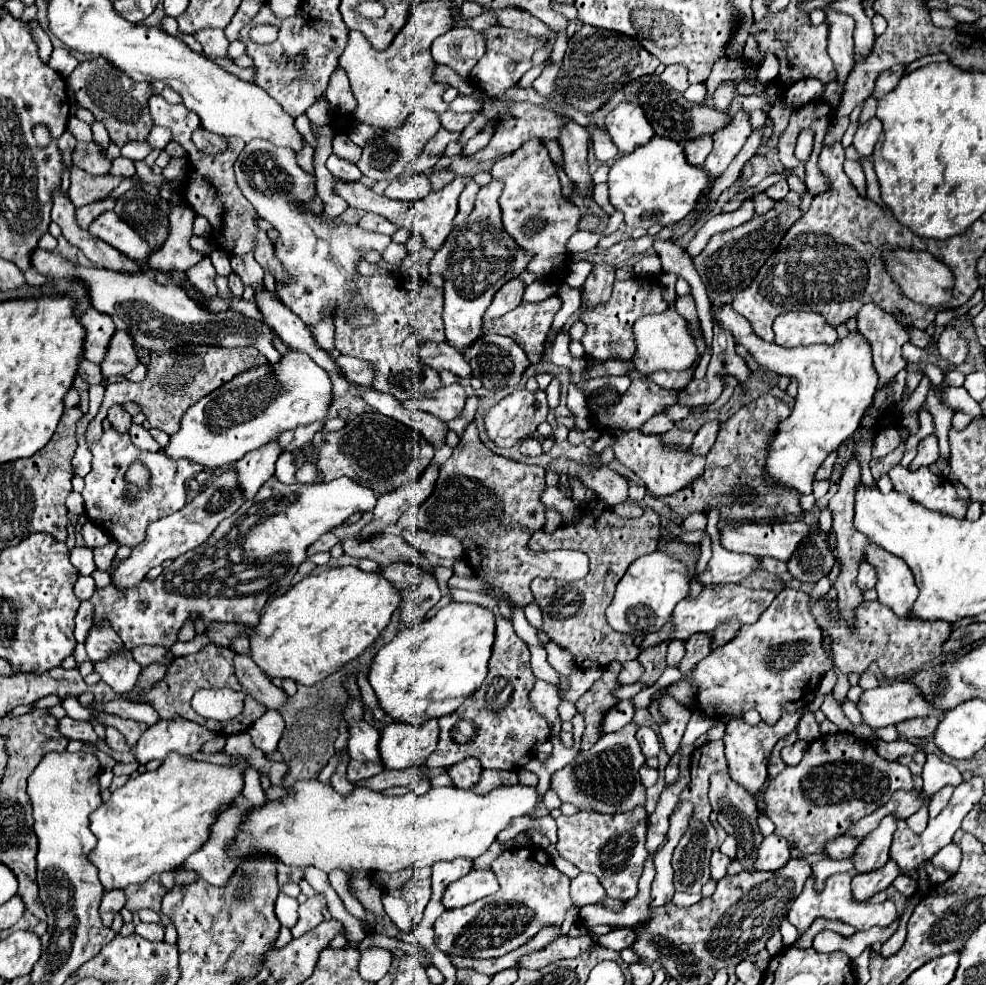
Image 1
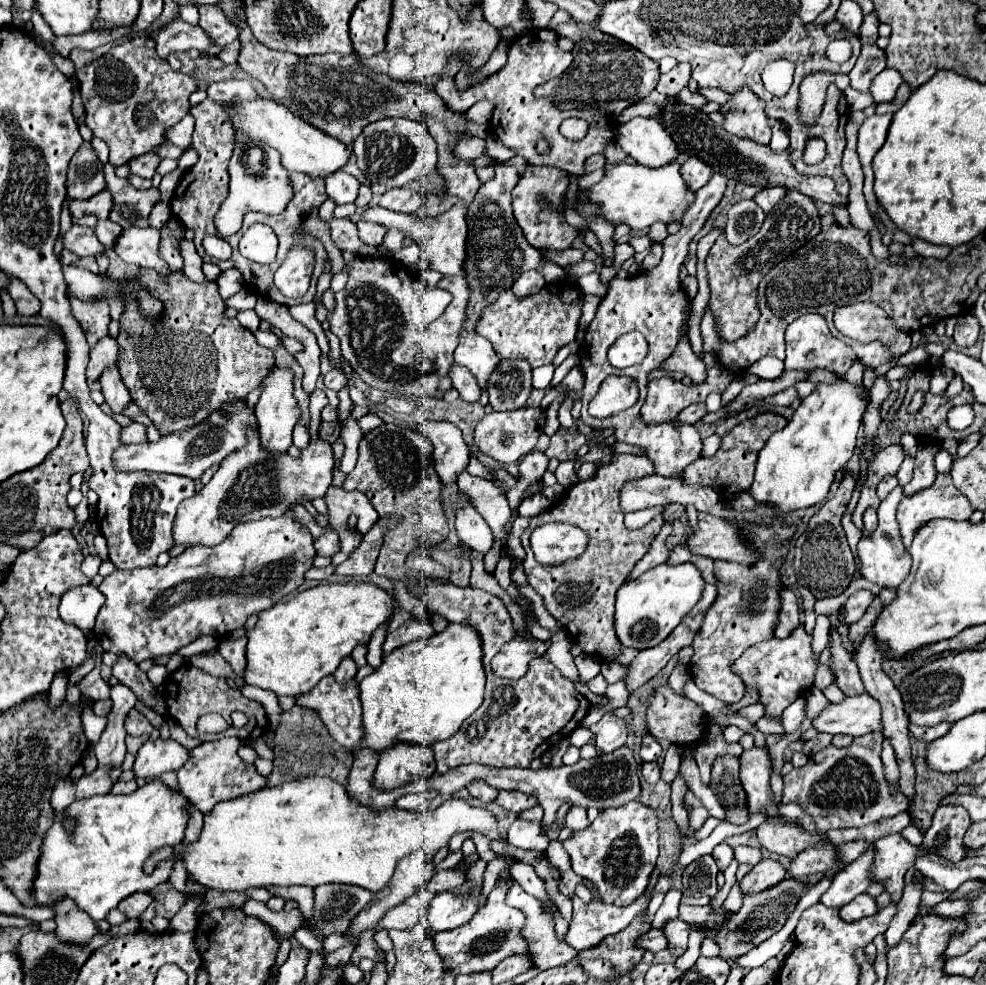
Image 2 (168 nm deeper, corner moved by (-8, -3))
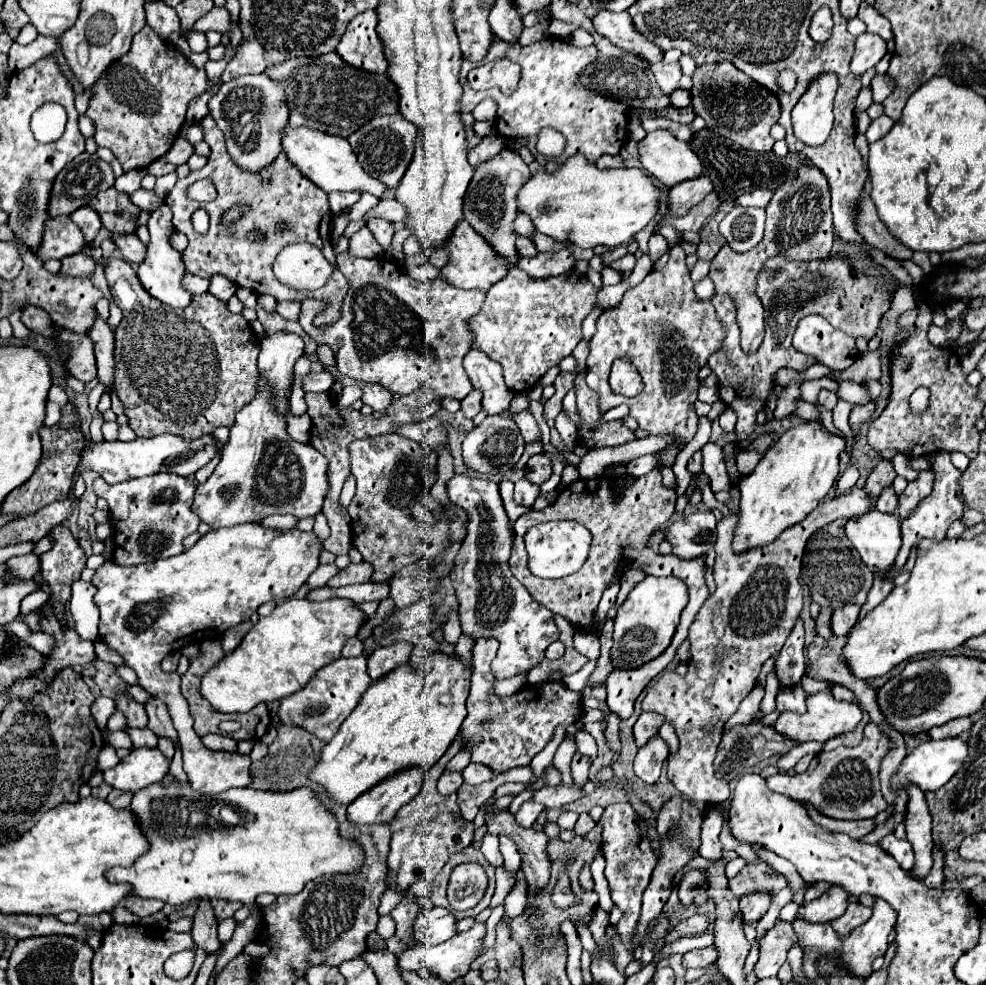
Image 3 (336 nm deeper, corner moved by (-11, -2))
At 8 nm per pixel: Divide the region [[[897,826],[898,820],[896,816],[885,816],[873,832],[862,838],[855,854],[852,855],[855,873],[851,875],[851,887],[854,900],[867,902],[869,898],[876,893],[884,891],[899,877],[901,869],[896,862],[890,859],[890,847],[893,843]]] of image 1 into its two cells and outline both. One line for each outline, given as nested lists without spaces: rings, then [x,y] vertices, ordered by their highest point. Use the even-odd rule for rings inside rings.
[[[885,816],[873,832],[862,838],[855,854],[852,855],[855,872],[872,872],[887,863],[897,826],[896,816]]]
[[[891,859],[887,860],[887,863],[881,868],[874,869],[872,872],[853,873],[851,887],[854,900],[867,902],[873,895],[884,891],[886,887],[893,884],[899,877],[899,873],[901,873],[900,867]]]

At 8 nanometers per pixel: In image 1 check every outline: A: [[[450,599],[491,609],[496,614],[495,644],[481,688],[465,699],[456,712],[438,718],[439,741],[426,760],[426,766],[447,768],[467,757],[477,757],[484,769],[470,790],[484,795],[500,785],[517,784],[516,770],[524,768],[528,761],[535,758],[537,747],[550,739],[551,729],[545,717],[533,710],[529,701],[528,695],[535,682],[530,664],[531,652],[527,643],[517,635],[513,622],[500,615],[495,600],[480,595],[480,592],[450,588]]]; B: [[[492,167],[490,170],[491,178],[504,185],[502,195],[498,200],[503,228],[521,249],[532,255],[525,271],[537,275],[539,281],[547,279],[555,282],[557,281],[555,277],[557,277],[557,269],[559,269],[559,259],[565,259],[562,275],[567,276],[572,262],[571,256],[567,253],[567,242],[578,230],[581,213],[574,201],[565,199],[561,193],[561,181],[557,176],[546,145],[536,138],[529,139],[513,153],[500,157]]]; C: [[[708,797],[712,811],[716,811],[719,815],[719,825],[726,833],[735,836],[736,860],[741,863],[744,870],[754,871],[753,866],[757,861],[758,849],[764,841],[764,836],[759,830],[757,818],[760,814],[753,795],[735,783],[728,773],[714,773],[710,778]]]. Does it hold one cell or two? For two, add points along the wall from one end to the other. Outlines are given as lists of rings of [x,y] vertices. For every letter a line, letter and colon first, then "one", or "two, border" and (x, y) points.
A: two, border (484, 768), (500, 768), (515, 771)
B: one
C: one

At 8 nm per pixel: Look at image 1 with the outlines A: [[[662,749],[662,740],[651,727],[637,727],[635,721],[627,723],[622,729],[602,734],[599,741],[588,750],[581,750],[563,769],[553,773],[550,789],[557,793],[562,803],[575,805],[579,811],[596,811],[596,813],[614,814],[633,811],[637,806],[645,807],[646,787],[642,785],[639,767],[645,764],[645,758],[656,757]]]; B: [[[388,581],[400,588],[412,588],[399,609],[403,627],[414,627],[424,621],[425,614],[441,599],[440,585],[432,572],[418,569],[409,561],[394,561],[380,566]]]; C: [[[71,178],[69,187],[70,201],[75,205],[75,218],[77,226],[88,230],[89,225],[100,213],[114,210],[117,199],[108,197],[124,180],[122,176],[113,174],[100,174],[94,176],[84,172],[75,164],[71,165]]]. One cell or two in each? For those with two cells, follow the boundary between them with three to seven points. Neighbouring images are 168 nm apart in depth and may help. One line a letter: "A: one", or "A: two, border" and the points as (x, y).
A: two, border (639, 727), (636, 730), (635, 737), (640, 746), (640, 751), (646, 757)
B: one
C: two, border (107, 197), (91, 202), (76, 208)

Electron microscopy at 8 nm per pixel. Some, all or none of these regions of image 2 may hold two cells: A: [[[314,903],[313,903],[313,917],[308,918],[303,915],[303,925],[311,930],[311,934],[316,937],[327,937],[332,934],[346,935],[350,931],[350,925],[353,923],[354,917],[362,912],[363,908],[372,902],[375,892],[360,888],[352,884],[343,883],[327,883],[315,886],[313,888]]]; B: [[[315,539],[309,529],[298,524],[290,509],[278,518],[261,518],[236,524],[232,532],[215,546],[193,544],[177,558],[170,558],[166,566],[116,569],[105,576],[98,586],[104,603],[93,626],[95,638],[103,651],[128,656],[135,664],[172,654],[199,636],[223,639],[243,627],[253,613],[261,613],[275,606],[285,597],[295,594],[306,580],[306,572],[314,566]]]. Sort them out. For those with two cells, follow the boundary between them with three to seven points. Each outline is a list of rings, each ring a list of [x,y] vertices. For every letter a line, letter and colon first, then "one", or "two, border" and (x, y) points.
A: one
B: one

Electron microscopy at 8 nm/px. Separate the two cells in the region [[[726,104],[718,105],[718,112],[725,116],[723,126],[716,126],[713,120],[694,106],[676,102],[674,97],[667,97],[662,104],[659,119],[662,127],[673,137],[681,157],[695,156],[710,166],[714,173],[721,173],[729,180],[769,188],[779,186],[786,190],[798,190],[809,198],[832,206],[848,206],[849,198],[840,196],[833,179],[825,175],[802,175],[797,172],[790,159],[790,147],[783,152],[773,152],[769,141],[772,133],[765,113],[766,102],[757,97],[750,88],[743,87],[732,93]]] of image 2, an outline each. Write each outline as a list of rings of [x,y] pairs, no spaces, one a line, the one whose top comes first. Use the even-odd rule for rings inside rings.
[[[747,87],[731,95],[726,104],[718,105],[718,112],[725,116],[722,127],[729,134],[753,140],[756,144],[768,145],[772,133],[767,124],[766,102]]]
[[[667,97],[662,104],[662,115],[659,117],[662,127],[673,137],[674,143],[681,157],[695,156],[704,164],[710,166],[714,173],[721,173],[729,180],[769,188],[779,186],[786,190],[798,190],[809,198],[832,206],[848,206],[849,198],[840,196],[833,179],[825,175],[802,175],[797,172],[790,159],[790,147],[783,152],[773,152],[770,146],[756,144],[753,140],[746,140],[729,134],[721,126],[716,126],[713,120],[694,106],[676,102],[674,97]]]

